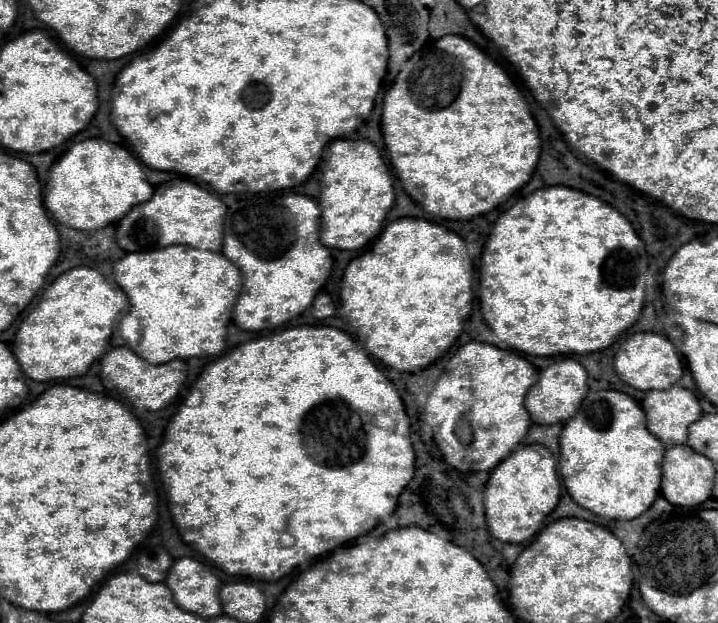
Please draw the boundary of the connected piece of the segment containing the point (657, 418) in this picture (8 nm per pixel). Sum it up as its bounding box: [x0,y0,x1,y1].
[641,384,701,444]

